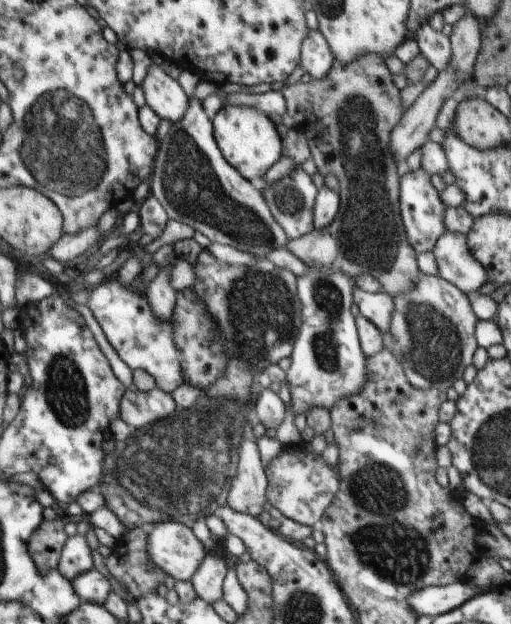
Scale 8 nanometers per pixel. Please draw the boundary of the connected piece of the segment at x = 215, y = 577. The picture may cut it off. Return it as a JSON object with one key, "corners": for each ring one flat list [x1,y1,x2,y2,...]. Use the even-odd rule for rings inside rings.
{"corners":[[208,553,191,579,197,597,211,606,223,600,223,583,227,571,222,557]]}

